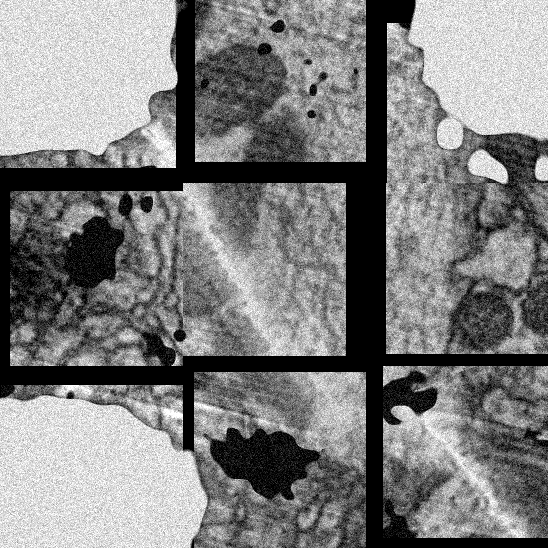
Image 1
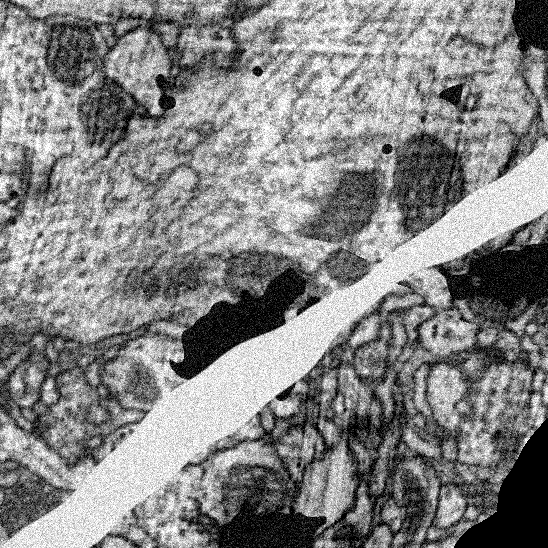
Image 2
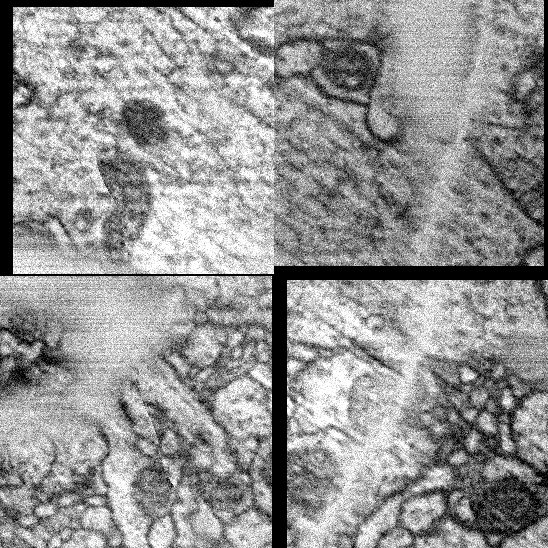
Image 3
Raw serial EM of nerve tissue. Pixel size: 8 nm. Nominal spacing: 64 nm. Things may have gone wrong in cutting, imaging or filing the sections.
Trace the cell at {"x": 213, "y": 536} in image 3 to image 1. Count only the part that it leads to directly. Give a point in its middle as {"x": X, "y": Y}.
{"x": 58, "y": 345}

